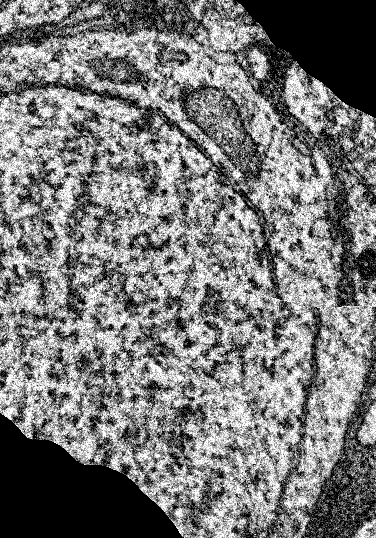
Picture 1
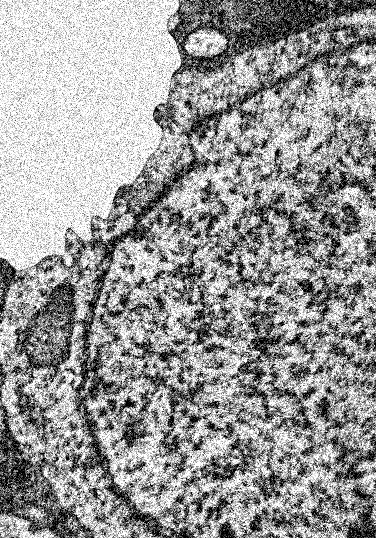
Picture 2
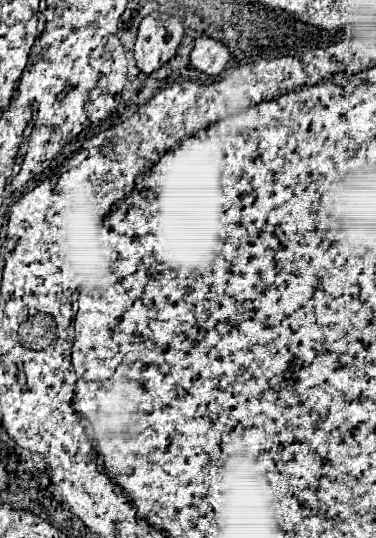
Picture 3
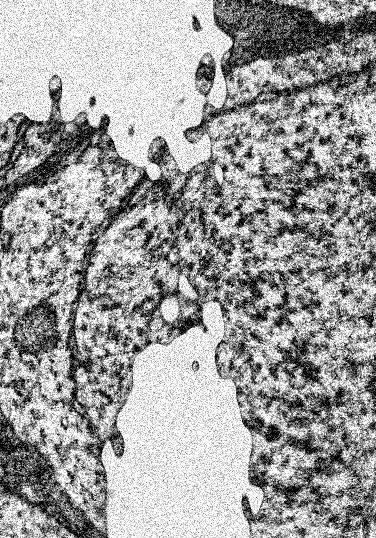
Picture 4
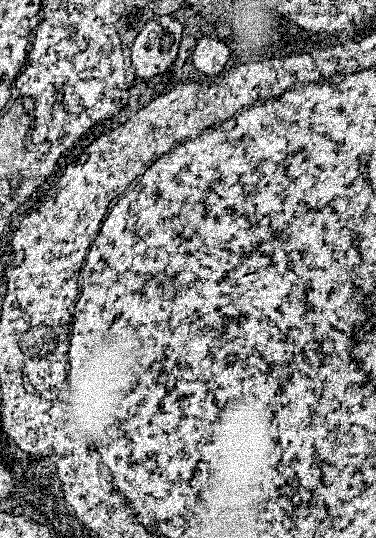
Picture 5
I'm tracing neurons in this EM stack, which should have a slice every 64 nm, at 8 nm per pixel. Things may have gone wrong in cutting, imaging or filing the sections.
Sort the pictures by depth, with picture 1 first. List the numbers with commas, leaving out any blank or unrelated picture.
1, 2, 4, 3, 5

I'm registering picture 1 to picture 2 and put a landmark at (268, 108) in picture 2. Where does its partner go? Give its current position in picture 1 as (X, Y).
(279, 441)

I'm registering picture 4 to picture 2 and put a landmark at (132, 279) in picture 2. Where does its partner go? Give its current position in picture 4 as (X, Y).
(119, 267)

